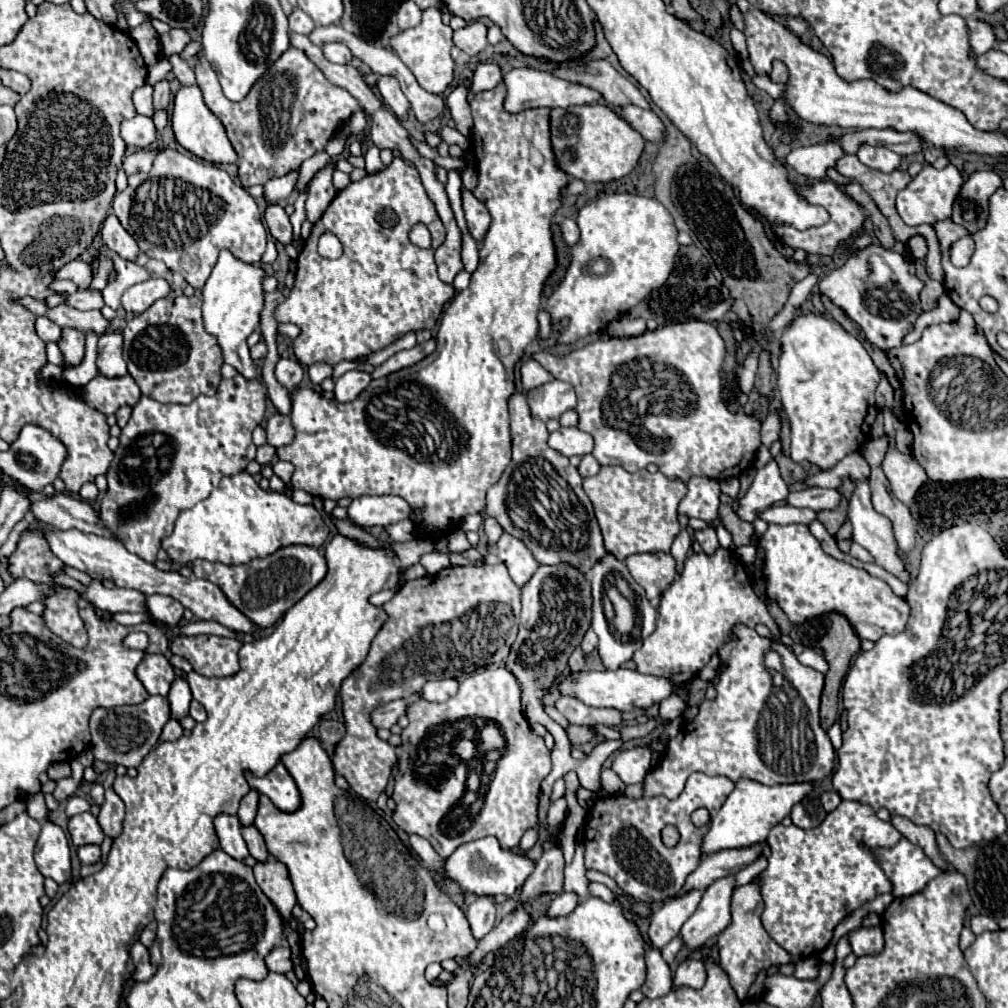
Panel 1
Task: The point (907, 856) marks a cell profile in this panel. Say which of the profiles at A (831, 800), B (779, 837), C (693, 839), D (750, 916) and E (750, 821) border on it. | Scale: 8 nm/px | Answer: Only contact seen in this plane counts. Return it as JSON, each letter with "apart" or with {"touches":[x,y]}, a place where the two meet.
{"A":"apart","B":{"touches":[881,863]},"C":"apart","D":"apart","E":"apart"}

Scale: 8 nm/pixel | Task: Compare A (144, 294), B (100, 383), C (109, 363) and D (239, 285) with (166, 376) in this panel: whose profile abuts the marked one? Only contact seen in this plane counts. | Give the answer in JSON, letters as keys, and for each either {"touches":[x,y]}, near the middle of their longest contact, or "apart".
{"A":{"touches":[150,306]},"B":{"touches":[135,382]},"C":{"touches":[121,352]},"D":{"touches":[211,333]}}

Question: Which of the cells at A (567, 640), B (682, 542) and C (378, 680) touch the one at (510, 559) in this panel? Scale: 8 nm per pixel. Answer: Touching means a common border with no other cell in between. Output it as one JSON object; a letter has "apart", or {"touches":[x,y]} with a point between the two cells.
{"A":{"touches":[531,575]},"B":"apart","C":{"touches":[510,575]}}

